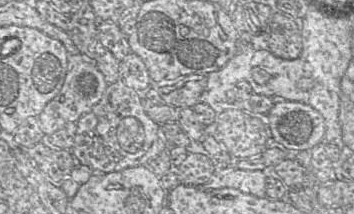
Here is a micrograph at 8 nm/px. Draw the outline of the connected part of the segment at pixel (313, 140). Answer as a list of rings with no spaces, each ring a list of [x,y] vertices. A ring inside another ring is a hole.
[[[276,100],[266,115],[272,143],[289,150],[312,149],[325,135],[325,121],[311,106],[297,102]]]

